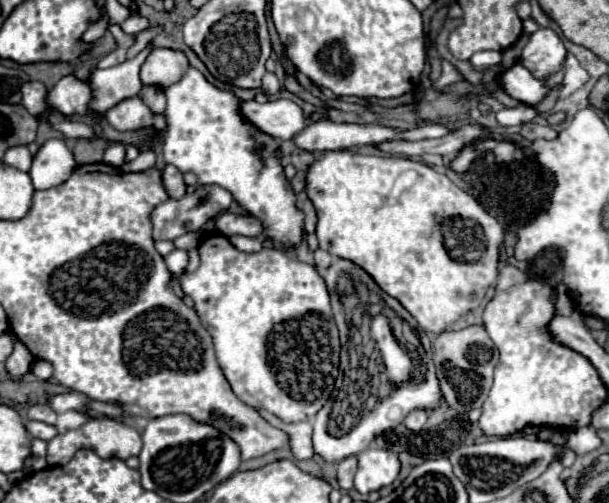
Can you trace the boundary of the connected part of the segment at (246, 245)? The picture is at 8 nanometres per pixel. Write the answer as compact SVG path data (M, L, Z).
M228 236L228 240L242 252L260 252L262 240L260 238L248 238L248 236Z

